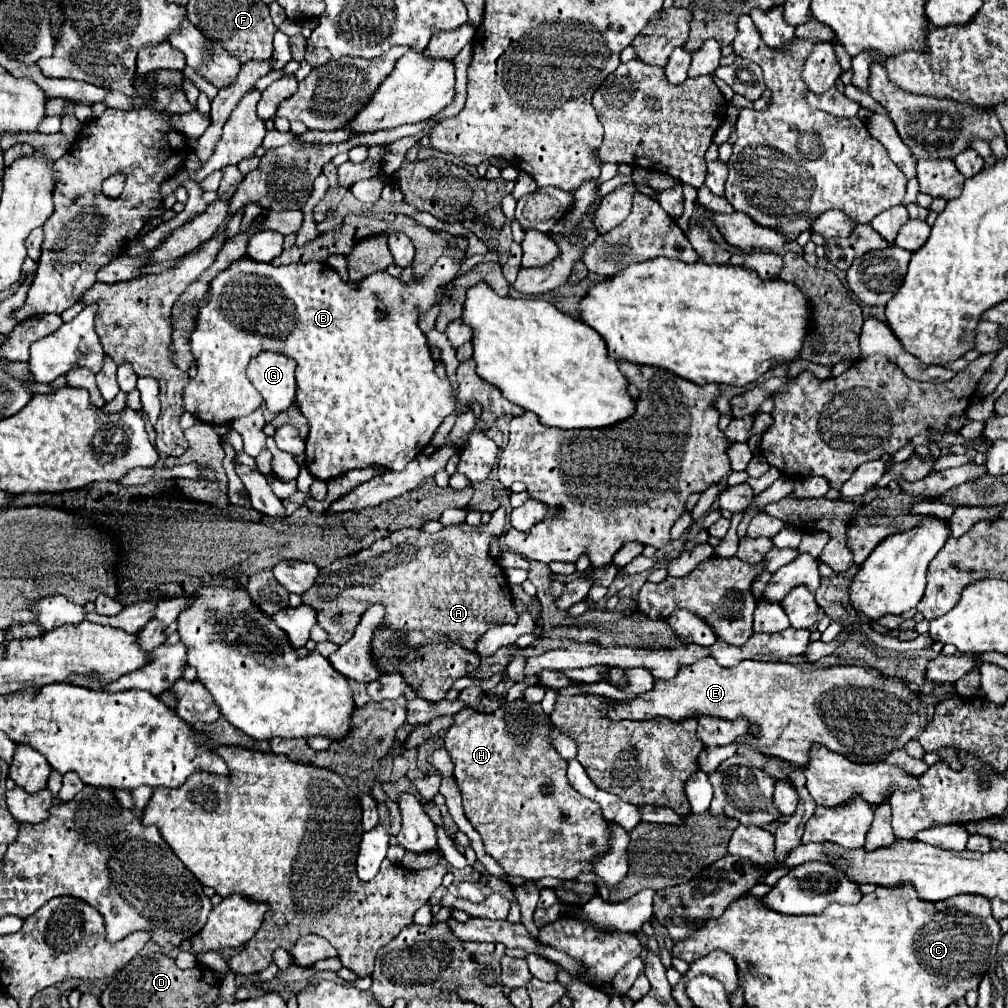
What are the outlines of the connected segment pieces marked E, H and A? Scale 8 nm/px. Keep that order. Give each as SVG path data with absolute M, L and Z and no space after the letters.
M707 657L707 659L699 659L699 661L693 663L693 665L681 667L679 673L677 673L677 677L673 677L673 679L669 679L669 681L655 681L655 689L649 691L649 693L639 695L635 701L617 701L615 705L611 705L611 707L607 709L607 717L613 719L613 721L621 721L621 719L627 719L627 717L629 717L629 719L667 717L667 719L673 719L673 721L681 721L681 719L693 717L693 713L713 715L713 717L723 717L723 719L737 719L739 715L743 715L743 717L749 719L749 723L755 723L755 725L759 727L759 731L761 731L759 737L749 733L747 741L749 741L757 751L769 753L769 755L779 757L779 759L783 759L783 761L789 761L789 763L793 763L795 767L805 767L805 765L809 763L809 749L811 749L813 745L823 745L823 747L827 747L829 751L835 751L835 753L847 757L847 759L853 761L853 763L879 763L879 761L885 761L887 755L889 755L891 751L905 747L907 741L911 741L911 739L917 737L917 709L921 707L917 695L919 695L919 693L907 689L907 687L903 685L901 679L897 679L897 677L883 677L883 675L881 675L881 677L875 677L871 671L867 671L867 669L863 669L863 667L841 667L841 665L839 665L839 667L821 667L821 669L803 671L803 669L791 665L791 663L769 663L769 661L751 661L751 659L741 661L741 663L737 663L735 667L719 667L717 661L715 661L713 657Z
M523 699L513 701L495 713L477 713L461 709L455 723L445 735L445 749L455 765L453 777L463 795L465 817L481 835L487 855L491 855L507 875L521 879L575 879L579 873L593 871L595 855L609 851L609 823L603 819L601 807L577 793L567 783L567 761L551 747L549 717L541 705L527 705Z
M499 507L499 509L493 513L493 517L491 517L491 521L489 521L487 525L477 525L477 527L473 527L473 525L461 523L461 525L445 527L445 529L433 533L433 535L427 535L423 529L399 529L399 531L393 531L389 537L383 537L383 539L375 541L371 547L367 547L367 549L359 551L359 553L353 553L353 555L349 555L349 557L339 557L339 559L333 561L329 567L319 569L317 581L313 583L311 589L307 589L307 591L301 595L301 603L303 603L303 605L309 605L309 607L313 607L313 609L317 611L317 623L327 631L327 641L331 641L331 643L335 643L335 645L347 643L347 641L353 637L353 631L355 631L355 627L359 625L359 619L363 617L363 613L365 613L371 605L381 603L381 605L385 607L385 615L383 615L379 627L385 627L385 629L401 629L401 631L413 631L413 629L417 629L417 631L421 631L427 639L431 639L431 641L445 641L445 639L449 639L449 641L455 641L455 643L463 645L465 649L473 649L475 643L477 643L477 639L479 639L487 629L491 629L491 625L517 623L517 613L513 611L513 597L511 597L511 591L509 591L509 583L507 583L507 579L505 579L505 573L503 573L501 565L497 565L495 559L489 555L489 543L491 543L491 539L493 539L495 535L501 535L503 529L505 529L505 509Z

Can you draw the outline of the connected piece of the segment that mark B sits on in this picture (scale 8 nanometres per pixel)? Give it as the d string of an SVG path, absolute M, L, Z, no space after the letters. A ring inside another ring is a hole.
M443 255L437 259L437 263L433 265L433 269L429 271L429 275L423 279L423 281L415 281L411 279L407 285L403 285L397 277L391 277L387 275L385 271L379 271L379 273L373 273L371 277L367 277L365 281L359 283L359 289L351 289L347 283L343 283L339 279L339 275L325 263L289 263L287 267L275 267L271 263L255 263L247 257L235 261L229 265L229 269L225 269L225 273L221 271L213 283L211 283L211 289L209 293L205 295L205 305L201 303L199 305L199 315L197 315L197 327L191 335L191 351L193 355L197 357L199 361L199 371L197 371L197 377L185 387L185 393L183 393L183 401L185 401L185 407L189 409L189 413L193 413L195 417L203 419L205 423L209 425L225 425L229 421L233 421L235 417L243 417L243 415L249 415L253 413L263 401L259 399L259 393L255 391L253 385L247 383L247 375L245 375L245 369L247 369L247 363L251 357L255 357L257 353L261 351L277 351L277 353L285 353L289 357L293 357L297 361L297 405L303 413L303 417L309 421L311 425L311 431L309 431L309 437L305 441L307 449L305 449L305 467L309 469L309 473L315 477L315 479L321 479L321 481L329 481L329 479L335 479L339 477L341 473L347 473L347 471L353 471L353 469L365 469L369 465L377 465L377 467L383 467L383 469L393 469L393 471L401 471L405 469L405 465L409 461L413 461L421 451L423 447L427 447L435 435L435 431L439 429L439 425L443 423L445 417L453 415L457 411L457 415L469 411L469 407L457 407L457 391L453 389L451 381L449 379L439 379L433 371L435 367L435 361L431 359L431 351L429 351L429 345L427 345L427 337L425 333L419 329L417 325L417 319L423 311L431 309L433 303L435 303L435 291L439 285L443 285L445 281L453 281L453 277L457 275L459 271L459 263L455 263L451 257ZM377 303L383 303L385 305L385 317L379 317L377 315Z

